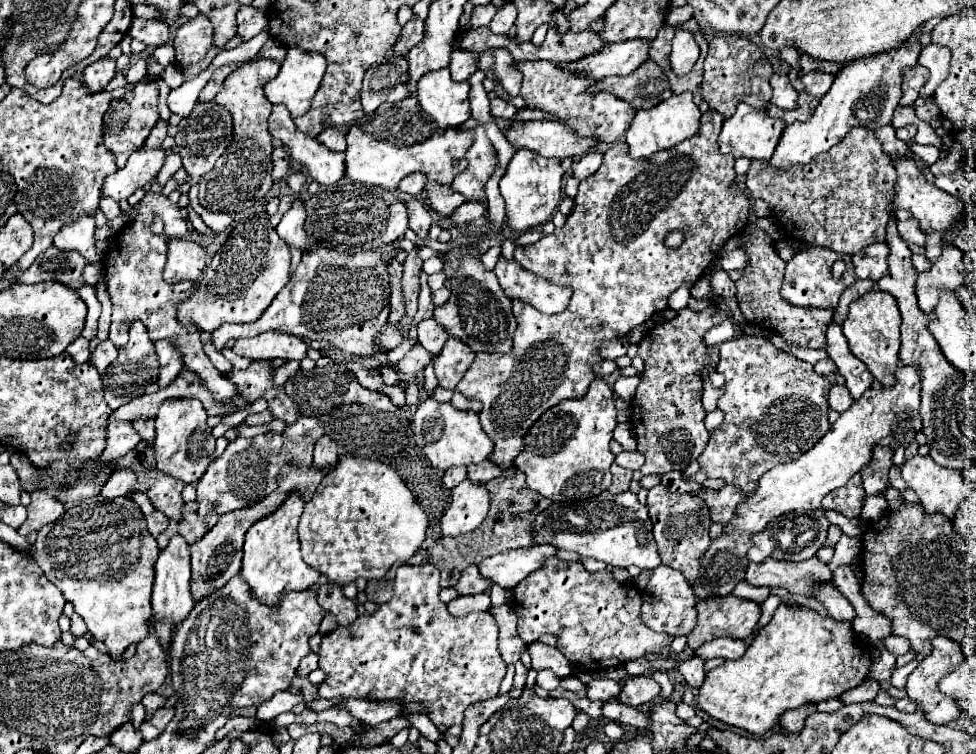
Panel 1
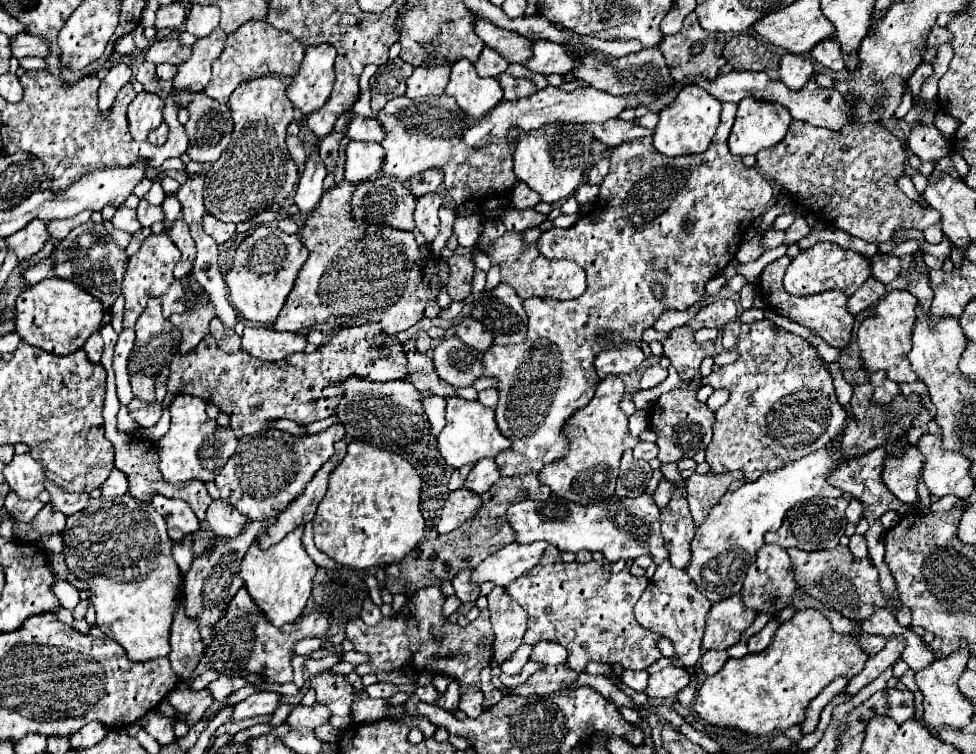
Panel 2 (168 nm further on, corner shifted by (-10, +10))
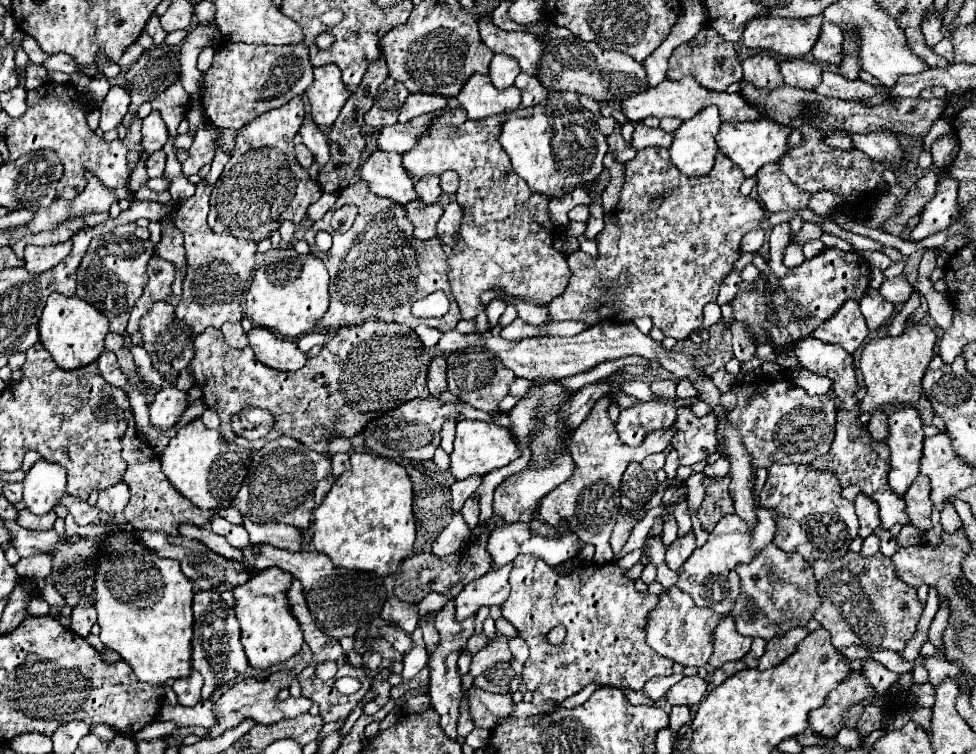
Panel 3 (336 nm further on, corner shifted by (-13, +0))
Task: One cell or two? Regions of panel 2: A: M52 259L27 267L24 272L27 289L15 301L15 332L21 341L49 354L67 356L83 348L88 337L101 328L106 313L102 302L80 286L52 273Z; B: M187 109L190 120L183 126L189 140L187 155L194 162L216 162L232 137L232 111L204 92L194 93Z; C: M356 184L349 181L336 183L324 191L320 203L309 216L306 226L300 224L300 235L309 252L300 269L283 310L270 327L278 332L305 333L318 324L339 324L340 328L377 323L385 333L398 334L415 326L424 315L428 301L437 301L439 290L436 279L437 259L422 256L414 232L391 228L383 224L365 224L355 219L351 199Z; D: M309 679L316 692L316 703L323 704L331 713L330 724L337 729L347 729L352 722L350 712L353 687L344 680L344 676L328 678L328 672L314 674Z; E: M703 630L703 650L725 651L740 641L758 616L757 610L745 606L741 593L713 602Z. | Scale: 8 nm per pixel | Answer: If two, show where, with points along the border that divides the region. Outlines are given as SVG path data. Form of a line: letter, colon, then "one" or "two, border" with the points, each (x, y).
A: two, border (54, 277), (44, 278), (27, 287)
B: one
C: one
D: one
E: one

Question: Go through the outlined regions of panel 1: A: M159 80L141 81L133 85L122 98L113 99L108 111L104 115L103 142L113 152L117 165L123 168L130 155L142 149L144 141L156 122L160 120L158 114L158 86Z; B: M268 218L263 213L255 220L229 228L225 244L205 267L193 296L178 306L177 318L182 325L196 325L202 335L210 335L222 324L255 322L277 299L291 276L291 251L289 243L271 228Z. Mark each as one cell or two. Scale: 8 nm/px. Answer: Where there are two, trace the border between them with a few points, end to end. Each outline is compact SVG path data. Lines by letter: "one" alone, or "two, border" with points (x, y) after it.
A: one
B: one

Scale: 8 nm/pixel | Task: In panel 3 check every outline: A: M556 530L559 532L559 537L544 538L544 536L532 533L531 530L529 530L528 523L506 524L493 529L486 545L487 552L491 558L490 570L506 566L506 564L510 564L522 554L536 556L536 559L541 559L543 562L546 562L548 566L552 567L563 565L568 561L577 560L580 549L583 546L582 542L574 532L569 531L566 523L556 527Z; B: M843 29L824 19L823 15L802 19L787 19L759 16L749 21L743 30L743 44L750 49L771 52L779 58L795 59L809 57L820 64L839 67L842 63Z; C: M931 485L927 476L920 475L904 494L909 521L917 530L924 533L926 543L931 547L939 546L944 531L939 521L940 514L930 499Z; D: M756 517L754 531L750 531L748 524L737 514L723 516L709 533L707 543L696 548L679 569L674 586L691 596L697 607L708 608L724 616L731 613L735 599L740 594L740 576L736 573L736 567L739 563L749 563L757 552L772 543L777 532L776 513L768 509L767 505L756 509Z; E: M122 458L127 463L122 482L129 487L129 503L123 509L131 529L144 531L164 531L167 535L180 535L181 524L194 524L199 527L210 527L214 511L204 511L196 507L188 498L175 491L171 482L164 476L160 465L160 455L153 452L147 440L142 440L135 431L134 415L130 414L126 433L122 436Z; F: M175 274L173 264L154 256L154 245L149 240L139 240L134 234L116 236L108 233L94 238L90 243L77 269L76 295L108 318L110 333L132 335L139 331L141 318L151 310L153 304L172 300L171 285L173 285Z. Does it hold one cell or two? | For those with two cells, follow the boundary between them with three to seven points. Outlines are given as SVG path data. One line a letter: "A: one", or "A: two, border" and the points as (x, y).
A: one
B: two, border (823, 18), (818, 38), (809, 52), (810, 55)
C: two, border (934, 507), (930, 515), (931, 527), (923, 532)
D: one
E: one
F: two, border (153, 254), (146, 265), (146, 283), (140, 296), (130, 309), (126, 332)

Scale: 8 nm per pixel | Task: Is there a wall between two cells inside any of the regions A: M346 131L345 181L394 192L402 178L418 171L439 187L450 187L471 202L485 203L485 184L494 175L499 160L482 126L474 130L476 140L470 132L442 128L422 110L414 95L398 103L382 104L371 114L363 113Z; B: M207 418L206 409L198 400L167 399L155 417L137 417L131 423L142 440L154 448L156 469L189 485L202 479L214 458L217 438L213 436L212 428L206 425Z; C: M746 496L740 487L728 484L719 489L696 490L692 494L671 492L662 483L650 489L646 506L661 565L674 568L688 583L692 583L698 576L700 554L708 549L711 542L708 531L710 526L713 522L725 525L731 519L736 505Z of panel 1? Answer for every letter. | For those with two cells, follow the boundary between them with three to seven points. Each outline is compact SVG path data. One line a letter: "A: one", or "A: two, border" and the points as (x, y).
A: two, border (474, 140), (466, 152), (468, 164), (465, 170), (458, 173), (449, 186)
B: two, border (155, 417), (154, 436), (150, 444)
C: two, border (692, 494), (695, 494), (706, 506), (712, 522)

